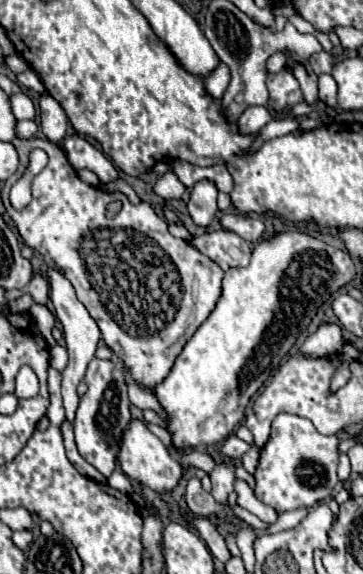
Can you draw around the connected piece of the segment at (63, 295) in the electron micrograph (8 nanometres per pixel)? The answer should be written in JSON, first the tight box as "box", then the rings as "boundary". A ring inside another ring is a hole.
{"box":[46,269,100,421],"boundary":[[[46,269],[46,279],[50,283],[50,301],[54,305],[54,313],[58,317],[58,321],[62,323],[62,331],[64,331],[64,341],[66,341],[66,351],[70,357],[68,367],[62,371],[62,397],[64,397],[64,409],[66,409],[66,419],[74,421],[74,413],[78,409],[78,395],[76,395],[76,387],[78,383],[84,379],[86,367],[88,363],[94,359],[94,351],[96,345],[100,341],[100,329],[96,325],[96,321],[88,315],[86,307],[78,301],[74,287],[70,285],[70,281],[66,279],[64,273],[58,273],[58,269]]]}

